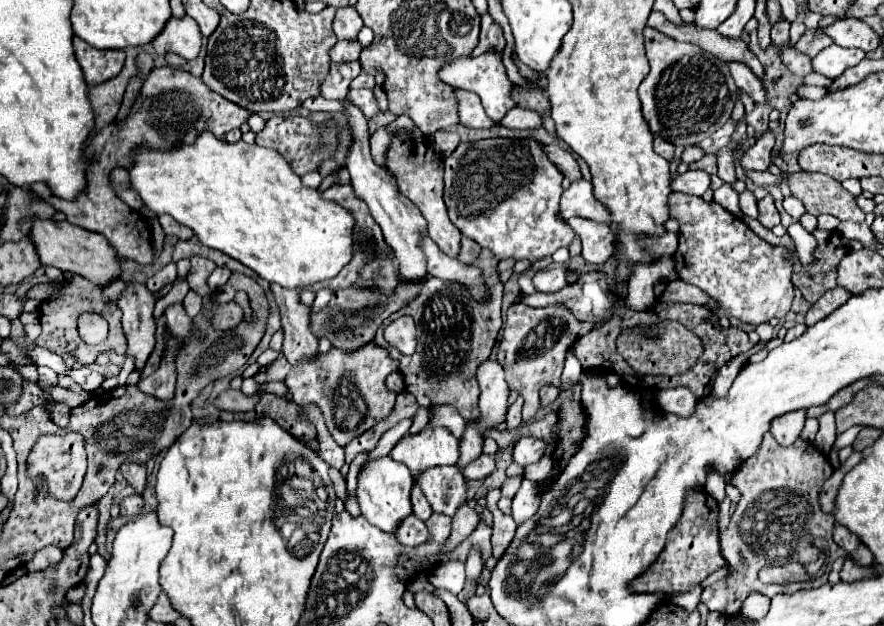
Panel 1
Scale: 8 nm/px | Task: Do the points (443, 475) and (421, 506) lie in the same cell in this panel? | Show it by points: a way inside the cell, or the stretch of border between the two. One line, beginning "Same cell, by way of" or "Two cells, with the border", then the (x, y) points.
Two cells, with the border (415, 482), (421, 487), (421, 490), (423, 491), (423, 494), (425, 495), (427, 502), (429, 502), (431, 508), (434, 511)

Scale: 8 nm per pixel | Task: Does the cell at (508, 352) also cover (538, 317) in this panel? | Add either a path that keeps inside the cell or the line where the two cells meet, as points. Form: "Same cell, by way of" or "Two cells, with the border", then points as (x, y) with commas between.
Same cell, by way of (518, 337)

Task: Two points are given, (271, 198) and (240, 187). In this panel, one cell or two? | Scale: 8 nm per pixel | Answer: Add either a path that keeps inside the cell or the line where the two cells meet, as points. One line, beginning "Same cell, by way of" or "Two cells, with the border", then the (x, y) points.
Same cell, by way of (256, 190)

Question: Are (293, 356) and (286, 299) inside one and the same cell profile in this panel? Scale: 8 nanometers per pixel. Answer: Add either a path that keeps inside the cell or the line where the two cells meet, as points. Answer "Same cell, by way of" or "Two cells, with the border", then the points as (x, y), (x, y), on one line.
Same cell, by way of (303, 347)

